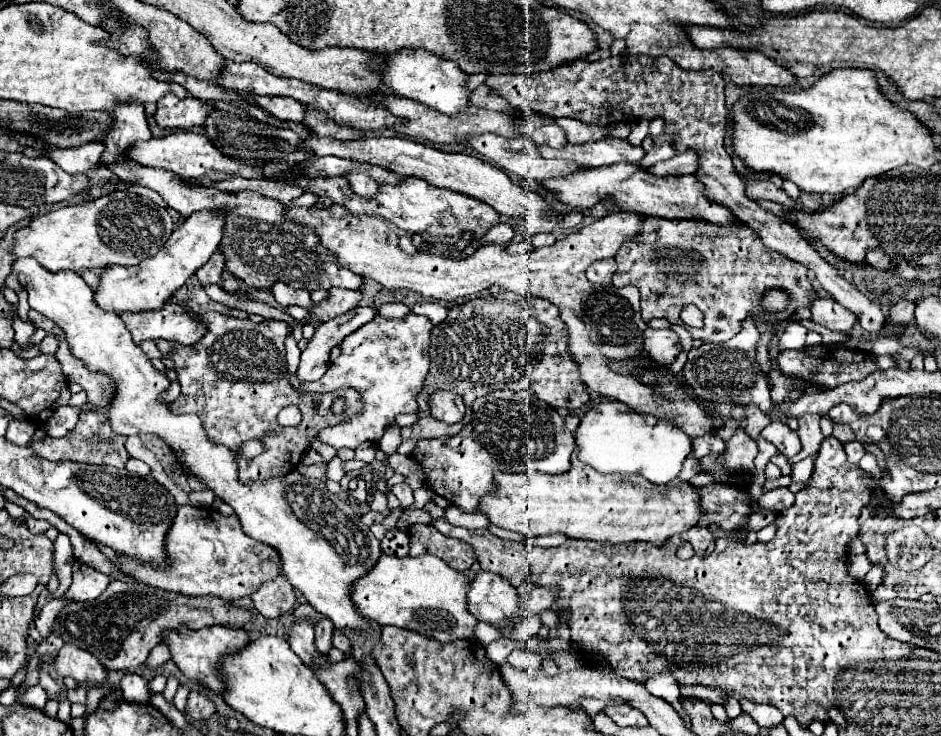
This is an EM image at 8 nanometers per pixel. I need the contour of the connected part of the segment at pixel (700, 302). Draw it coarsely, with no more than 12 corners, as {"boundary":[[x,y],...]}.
{"boundary":[[641,216],[615,256],[641,316],[725,342],[767,288],[787,318],[817,298],[807,266],[745,228]]}

